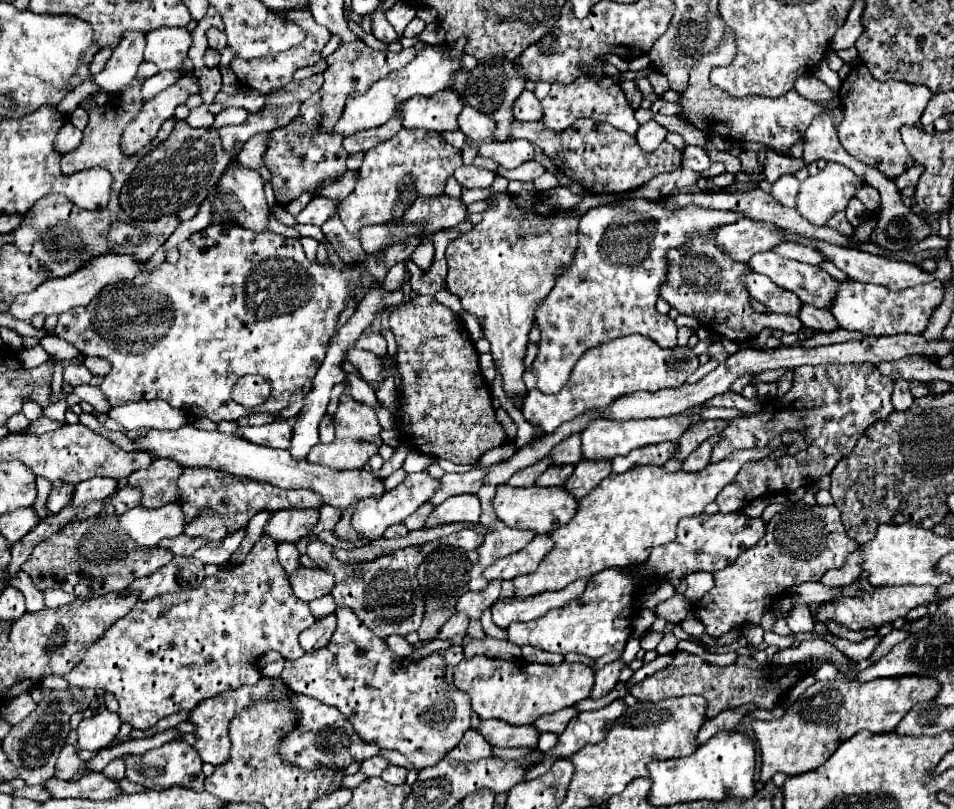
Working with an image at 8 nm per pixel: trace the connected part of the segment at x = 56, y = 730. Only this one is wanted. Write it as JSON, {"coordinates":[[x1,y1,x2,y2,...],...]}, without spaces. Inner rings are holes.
{"coordinates":[[68,687,64,691,52,689,50,693,46,693,46,697,42,697,42,701,26,719,16,723,10,729,10,733,2,739,2,749,6,751,8,759,16,765,18,775,26,785,42,785,44,781,54,777,54,763,62,747,66,745,70,733,70,717,74,713,86,711,94,699,98,699,98,695,88,687]]}

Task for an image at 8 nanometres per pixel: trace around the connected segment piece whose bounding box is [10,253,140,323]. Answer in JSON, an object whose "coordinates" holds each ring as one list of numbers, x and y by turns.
{"coordinates":[[120,253,100,255,92,259,92,263,80,267,76,275,66,275,64,279,48,279,32,293,18,295,10,307,10,313,24,323,30,323,34,315,60,315,74,307,88,305,106,285,112,285,118,281,130,281,134,275,138,275,138,271,140,271,140,261,136,261,134,255,120,255]]}

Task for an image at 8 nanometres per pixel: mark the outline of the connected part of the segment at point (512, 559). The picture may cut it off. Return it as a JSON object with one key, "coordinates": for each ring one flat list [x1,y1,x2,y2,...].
{"coordinates":[[548,535,534,537,522,551,506,555,504,559,496,559,496,563,492,563,484,571,484,577,488,581,492,581,498,577,500,579,514,579,522,573,532,573,532,571,536,571,536,567,544,559,544,555,548,555,548,551,552,551,552,547,554,547,554,543]]}

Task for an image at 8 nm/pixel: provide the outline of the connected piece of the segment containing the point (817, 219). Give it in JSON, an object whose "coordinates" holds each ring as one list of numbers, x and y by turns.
{"coordinates":[[828,161,826,167,824,167,818,175,808,177,806,181,802,181,796,211,798,211,804,219,808,219,810,223,814,223,814,225,818,225,818,227,820,227,820,225,826,225,826,221,828,221,830,217,834,217,834,215,840,213,840,211,846,211,850,199,856,197,856,191,858,191,862,185,866,185,866,181,860,179,858,175,854,175,848,167,844,167,844,165,840,165,840,163]]}

